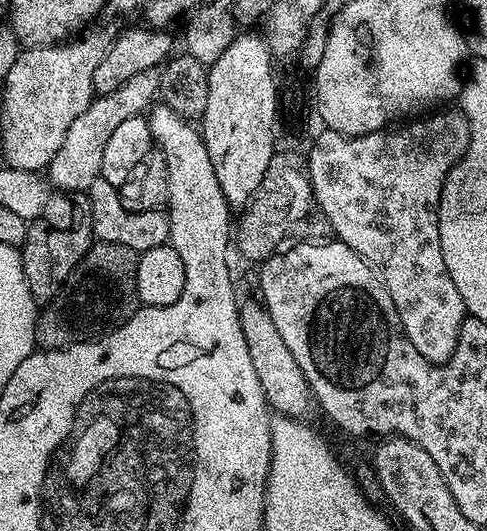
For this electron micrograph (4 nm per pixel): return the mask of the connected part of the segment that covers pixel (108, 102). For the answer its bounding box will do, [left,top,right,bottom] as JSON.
[45,68,160,195]

